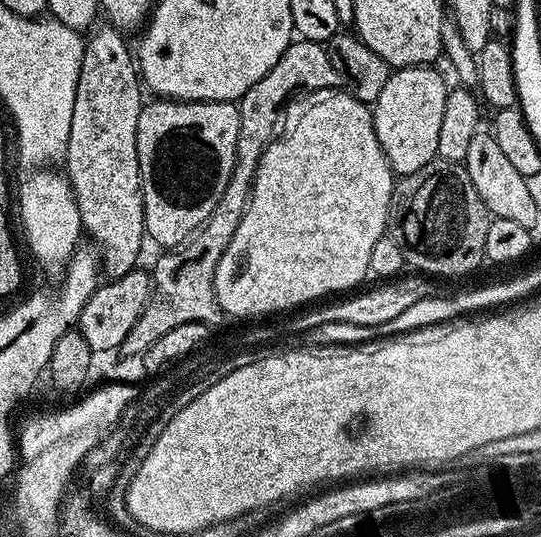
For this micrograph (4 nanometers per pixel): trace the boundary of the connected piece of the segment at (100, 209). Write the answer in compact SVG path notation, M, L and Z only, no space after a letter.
M110 23L101 25L90 34L91 38L86 38L83 47L77 95L73 99L73 123L69 127L69 143L65 154L65 176L71 183L75 202L81 211L83 232L88 238L91 236L95 240L93 245L97 250L102 272L114 279L126 275L140 264L139 252L143 249L143 241L145 242L143 188L137 159L137 119L141 119L145 96L143 97L144 90L137 72L136 58L132 50L131 53L127 50L127 41L123 38L126 36Z

